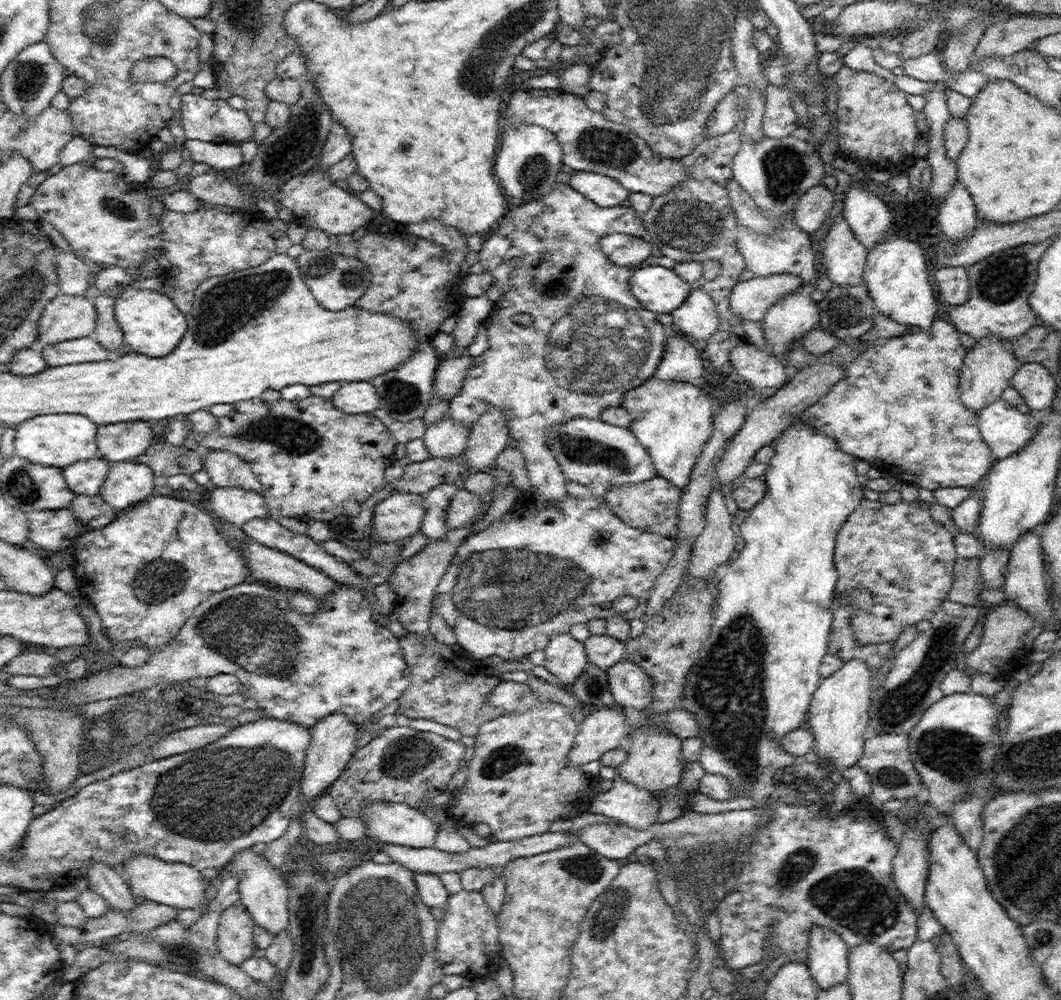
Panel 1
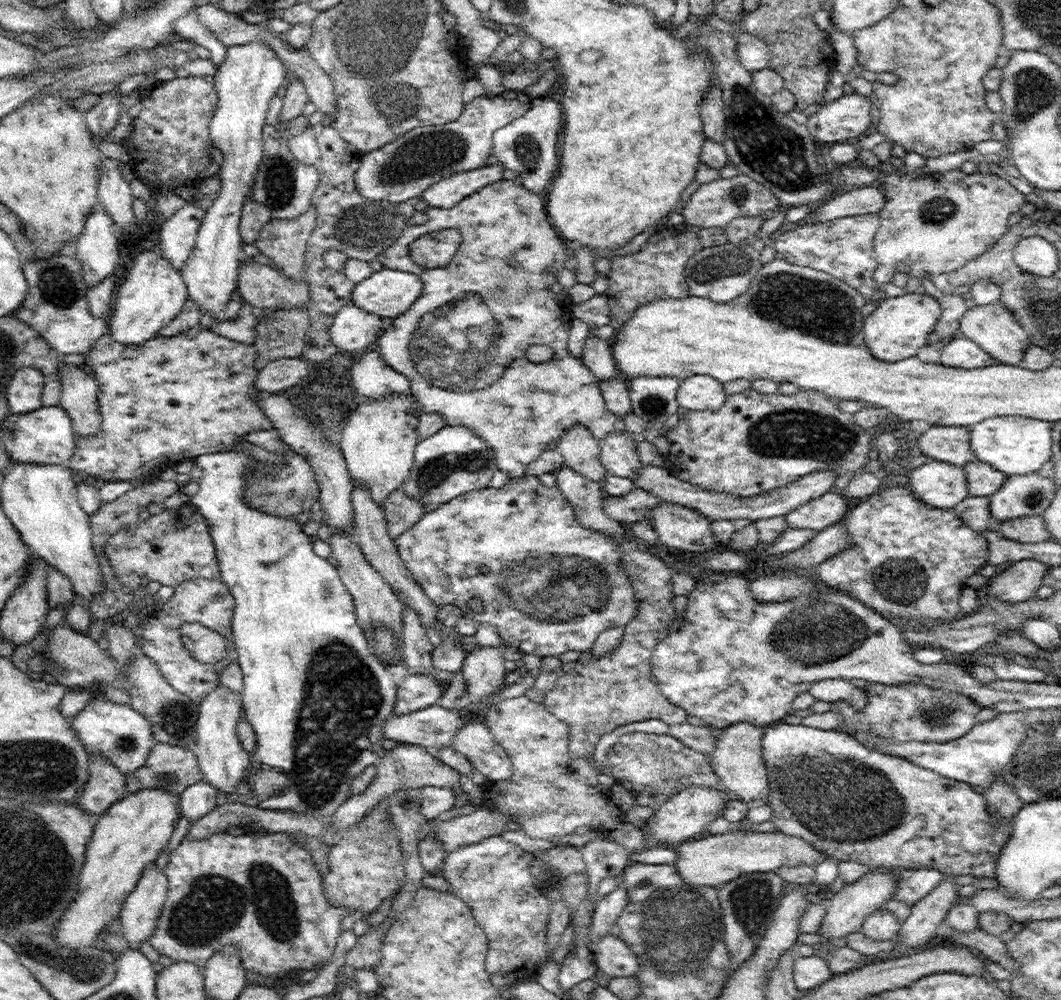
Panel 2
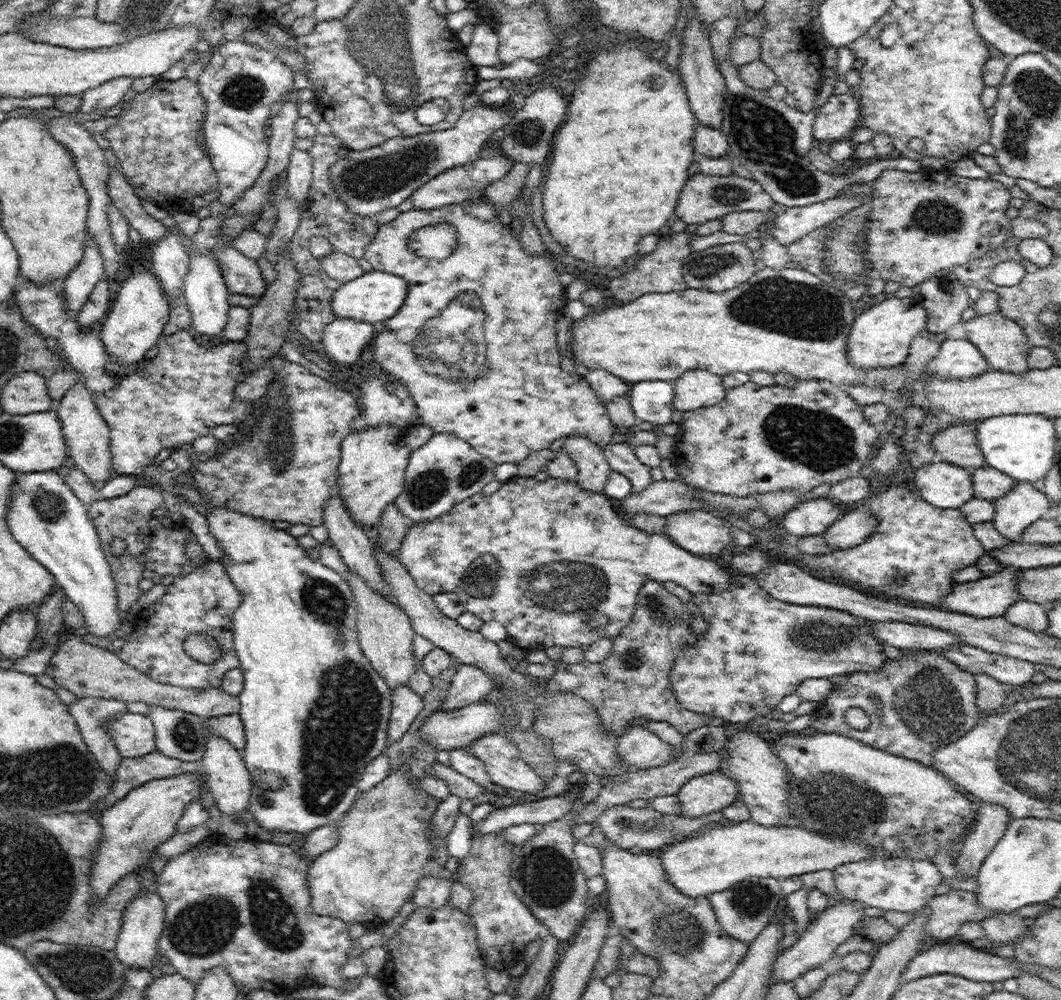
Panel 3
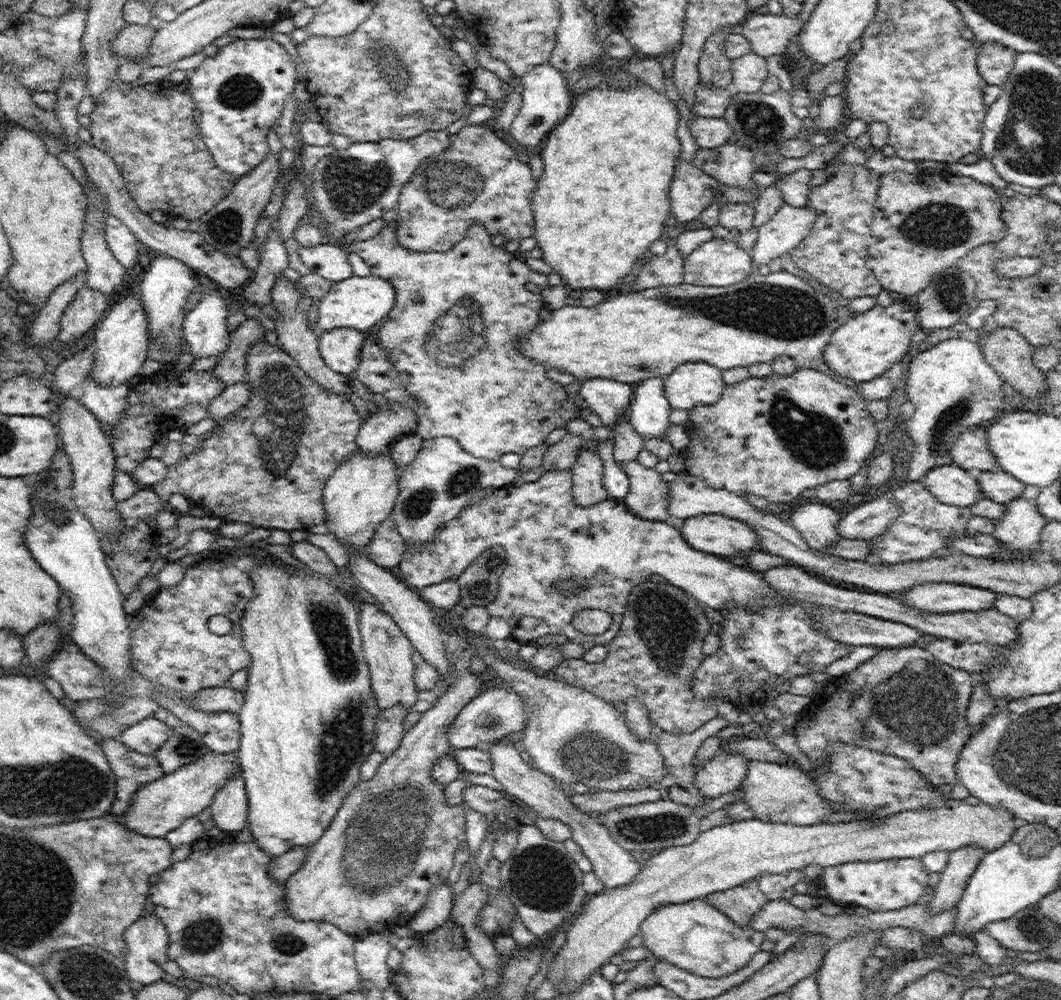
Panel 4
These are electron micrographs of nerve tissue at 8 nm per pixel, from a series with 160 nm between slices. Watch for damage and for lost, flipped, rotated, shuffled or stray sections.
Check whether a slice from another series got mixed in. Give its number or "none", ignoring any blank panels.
none

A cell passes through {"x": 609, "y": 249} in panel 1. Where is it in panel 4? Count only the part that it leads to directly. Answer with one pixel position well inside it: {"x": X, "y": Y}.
{"x": 481, "y": 180}

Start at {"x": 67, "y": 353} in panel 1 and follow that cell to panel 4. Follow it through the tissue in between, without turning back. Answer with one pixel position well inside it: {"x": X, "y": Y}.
{"x": 955, "y": 391}

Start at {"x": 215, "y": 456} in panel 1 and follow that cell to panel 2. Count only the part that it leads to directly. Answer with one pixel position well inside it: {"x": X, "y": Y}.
{"x": 719, "y": 506}

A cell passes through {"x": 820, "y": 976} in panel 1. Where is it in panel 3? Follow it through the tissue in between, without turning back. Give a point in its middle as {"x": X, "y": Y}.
{"x": 217, "y": 992}

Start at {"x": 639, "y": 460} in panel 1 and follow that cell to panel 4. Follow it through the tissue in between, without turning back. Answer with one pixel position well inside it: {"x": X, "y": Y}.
{"x": 434, "y": 489}

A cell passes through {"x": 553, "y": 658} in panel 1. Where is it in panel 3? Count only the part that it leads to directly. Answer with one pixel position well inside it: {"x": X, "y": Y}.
{"x": 470, "y": 684}

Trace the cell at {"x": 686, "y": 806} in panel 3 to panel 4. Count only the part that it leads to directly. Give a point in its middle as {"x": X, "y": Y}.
{"x": 724, "y": 775}

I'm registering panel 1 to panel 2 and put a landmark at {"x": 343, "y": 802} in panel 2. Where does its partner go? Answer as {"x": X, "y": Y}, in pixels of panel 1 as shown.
{"x": 717, "y": 802}

